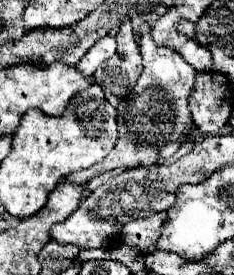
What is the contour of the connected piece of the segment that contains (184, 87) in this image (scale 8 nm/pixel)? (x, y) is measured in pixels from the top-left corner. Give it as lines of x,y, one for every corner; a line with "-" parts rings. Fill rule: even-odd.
143,22
139,28
141,40
139,50
143,56
143,74
135,84
133,92
121,102
119,112
119,140
111,154
97,166
72,172
67,176
69,182
87,182
107,170
131,168
131,166
151,166
157,164
159,152
165,144
177,142
181,134
191,130
191,112
187,100
195,88
195,68
185,62
185,58
165,46
157,46
151,38
151,24

